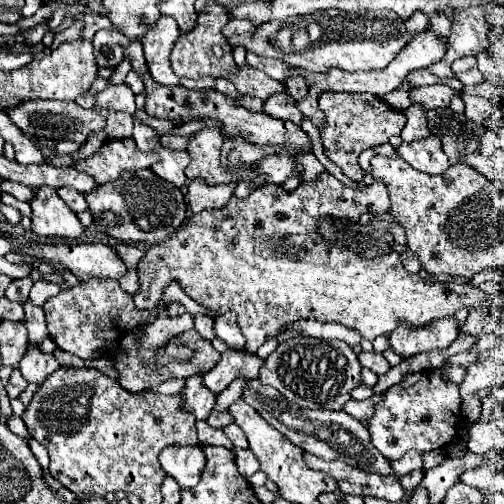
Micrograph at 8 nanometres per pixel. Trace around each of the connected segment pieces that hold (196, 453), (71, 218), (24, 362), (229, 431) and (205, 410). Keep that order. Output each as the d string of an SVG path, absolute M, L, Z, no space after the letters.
M168 446L160 452L160 464L164 472L178 480L182 488L192 488L198 484L206 460L200 446Z
M40 186L34 188L30 200L32 206L32 232L38 236L62 236L62 238L80 238L84 234L82 222L76 214L60 200L54 188Z
M28 346L26 356L20 360L18 370L22 372L22 376L32 382L32 384L42 384L52 372L56 372L60 368L58 360L52 354L44 354L40 352L38 346Z
M228 424L228 426L224 428L224 434L232 440L232 444L234 444L236 448L248 448L248 440L246 440L244 432L242 432L236 424Z
M202 376L188 378L182 396L184 396L184 408L188 408L188 412L194 412L196 420L206 420L216 402L216 394L210 392L210 388L204 388Z

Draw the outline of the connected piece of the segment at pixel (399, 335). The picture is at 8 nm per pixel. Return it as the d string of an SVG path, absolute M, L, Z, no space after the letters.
M454 314L434 320L432 324L426 324L422 328L410 328L408 324L400 324L390 334L390 346L402 358L410 358L418 352L448 348L458 338L458 332L460 322Z

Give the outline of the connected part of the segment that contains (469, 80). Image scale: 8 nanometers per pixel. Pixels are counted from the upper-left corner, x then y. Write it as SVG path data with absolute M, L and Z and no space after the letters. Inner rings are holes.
M472 68L472 70L464 72L464 74L460 74L460 82L464 86L468 86L468 84L480 84L480 82L484 82L484 76L480 74L478 68Z

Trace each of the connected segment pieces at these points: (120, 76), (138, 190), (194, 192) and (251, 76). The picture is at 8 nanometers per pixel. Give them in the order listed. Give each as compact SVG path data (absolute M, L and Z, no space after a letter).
M124 58L124 60L116 66L116 70L114 70L114 74L108 78L108 82L110 82L110 84L122 84L124 78L126 78L126 74L128 74L128 70L130 70L130 62Z
M150 168L128 172L114 182L106 182L96 186L92 192L84 194L96 228L122 242L148 242L158 244L174 234L184 218L186 218L186 202L180 188L168 184L160 176L156 176Z
M192 180L188 184L188 204L190 210L194 214L208 210L208 208L224 208L224 204L230 200L230 196L234 194L232 184L224 184L224 186L208 186L202 180Z
M238 68L234 70L234 74L228 78L236 84L236 90L240 94L248 94L248 96L256 96L260 100L268 100L272 94L286 94L286 86L264 76L264 72L254 70L254 68Z

